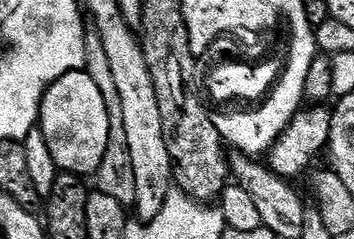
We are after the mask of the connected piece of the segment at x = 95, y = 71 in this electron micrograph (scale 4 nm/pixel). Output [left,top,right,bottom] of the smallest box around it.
[85,30,138,210]

